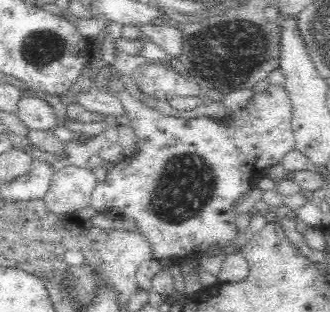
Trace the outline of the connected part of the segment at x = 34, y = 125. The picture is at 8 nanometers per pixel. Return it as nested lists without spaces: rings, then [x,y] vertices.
[[[21,97],[16,116],[24,122],[28,131],[53,131],[58,127],[52,105],[40,97]]]

